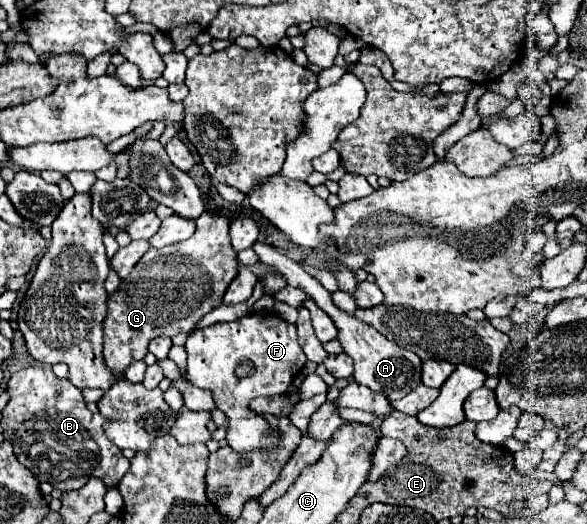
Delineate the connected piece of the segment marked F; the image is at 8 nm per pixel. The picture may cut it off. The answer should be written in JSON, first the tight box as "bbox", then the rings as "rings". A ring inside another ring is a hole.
{"bbox":[185,312,307,452],"rings":[[[275,312],[247,314],[235,322],[197,328],[195,332],[189,334],[185,350],[187,350],[187,380],[193,386],[211,390],[215,406],[229,418],[225,436],[227,444],[237,452],[251,452],[257,448],[271,450],[271,446],[277,444],[279,434],[265,436],[265,432],[269,430],[269,422],[253,414],[249,402],[257,396],[285,394],[291,380],[305,366],[307,358],[297,342],[295,324],[279,318]],[[243,362],[251,364],[251,372],[239,378],[235,370]]]}

